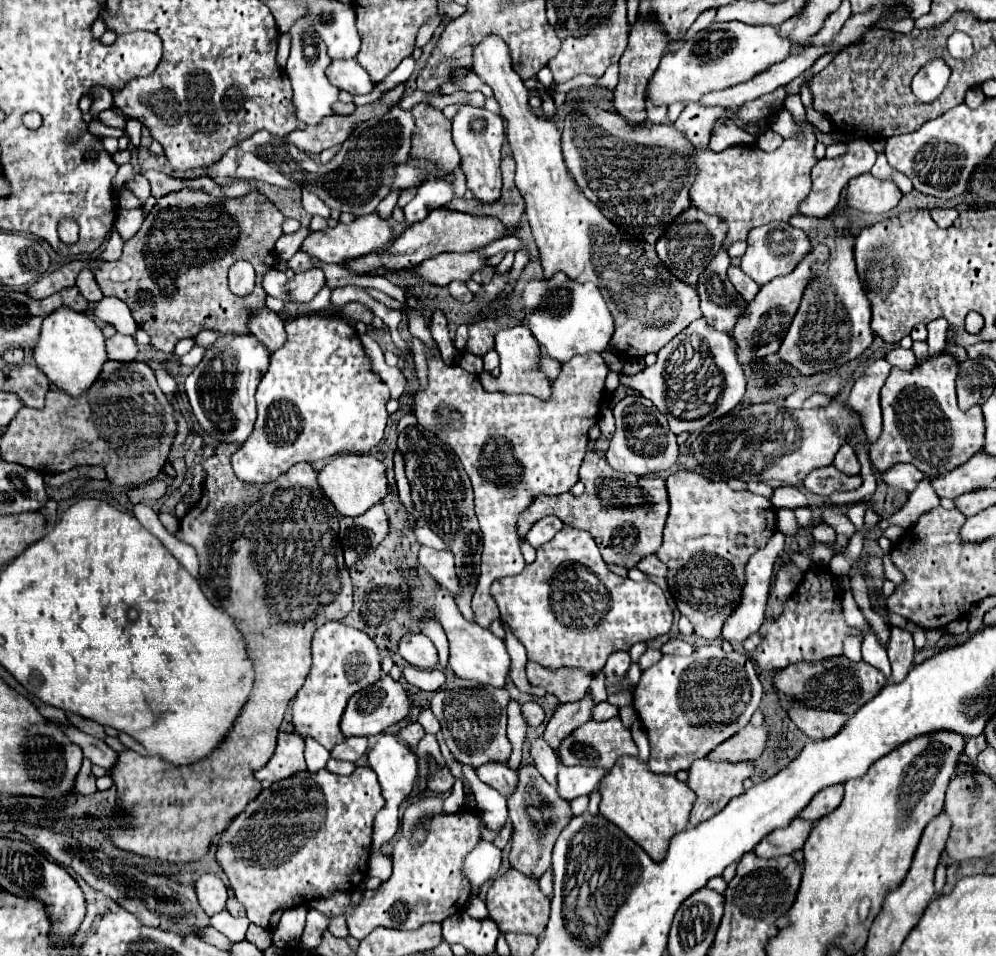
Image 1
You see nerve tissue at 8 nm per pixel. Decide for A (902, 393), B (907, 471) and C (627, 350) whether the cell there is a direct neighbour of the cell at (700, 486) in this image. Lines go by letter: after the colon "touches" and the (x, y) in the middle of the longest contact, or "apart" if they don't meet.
A: apart
B: apart
C: apart

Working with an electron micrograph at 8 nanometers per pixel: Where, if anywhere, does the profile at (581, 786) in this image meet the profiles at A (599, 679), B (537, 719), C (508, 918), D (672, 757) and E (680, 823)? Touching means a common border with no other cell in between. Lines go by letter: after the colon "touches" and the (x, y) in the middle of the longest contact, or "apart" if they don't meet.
A: apart
B: apart
C: apart
D: apart
E: touches (601, 780)

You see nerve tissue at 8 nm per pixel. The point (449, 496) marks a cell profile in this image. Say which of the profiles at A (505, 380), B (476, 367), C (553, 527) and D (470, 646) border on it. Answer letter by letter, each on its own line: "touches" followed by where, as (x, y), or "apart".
A: apart
B: apart
C: apart
D: touches (461, 611)

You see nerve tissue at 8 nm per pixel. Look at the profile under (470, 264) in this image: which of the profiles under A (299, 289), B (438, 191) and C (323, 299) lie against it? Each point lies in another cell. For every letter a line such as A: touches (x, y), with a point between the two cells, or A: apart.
A: apart
B: apart
C: apart

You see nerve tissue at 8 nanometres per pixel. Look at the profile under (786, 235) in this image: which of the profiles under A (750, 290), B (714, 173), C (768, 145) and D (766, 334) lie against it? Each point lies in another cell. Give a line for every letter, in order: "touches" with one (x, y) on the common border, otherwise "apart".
A: touches (749, 276)
B: touches (764, 224)
C: apart
D: touches (788, 272)

